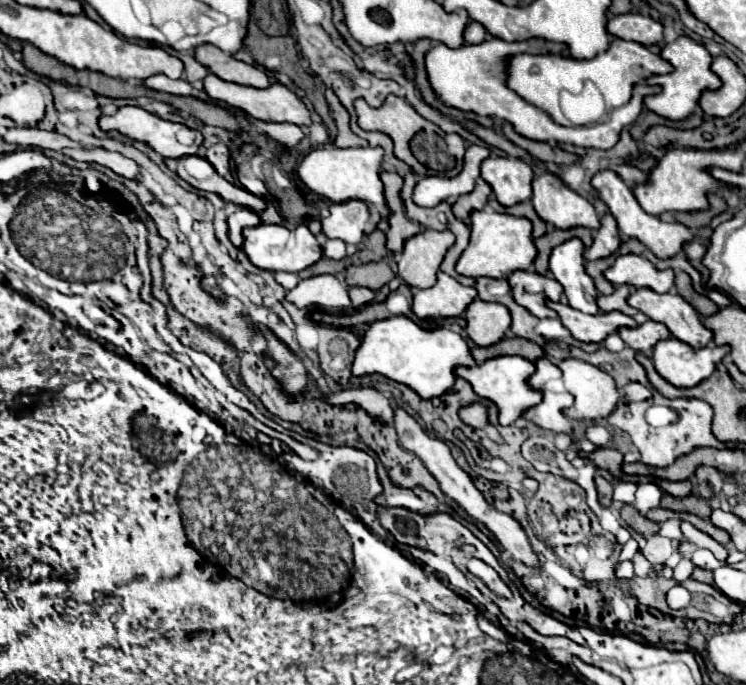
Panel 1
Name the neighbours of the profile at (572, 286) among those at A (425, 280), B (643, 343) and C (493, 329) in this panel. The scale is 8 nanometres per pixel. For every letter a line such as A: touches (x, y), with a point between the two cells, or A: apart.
A: apart
B: apart
C: apart

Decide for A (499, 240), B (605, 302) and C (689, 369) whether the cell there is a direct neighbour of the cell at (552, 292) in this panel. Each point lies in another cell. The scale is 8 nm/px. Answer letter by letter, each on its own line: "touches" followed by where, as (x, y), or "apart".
A: touches (517, 270)
B: apart
C: apart

